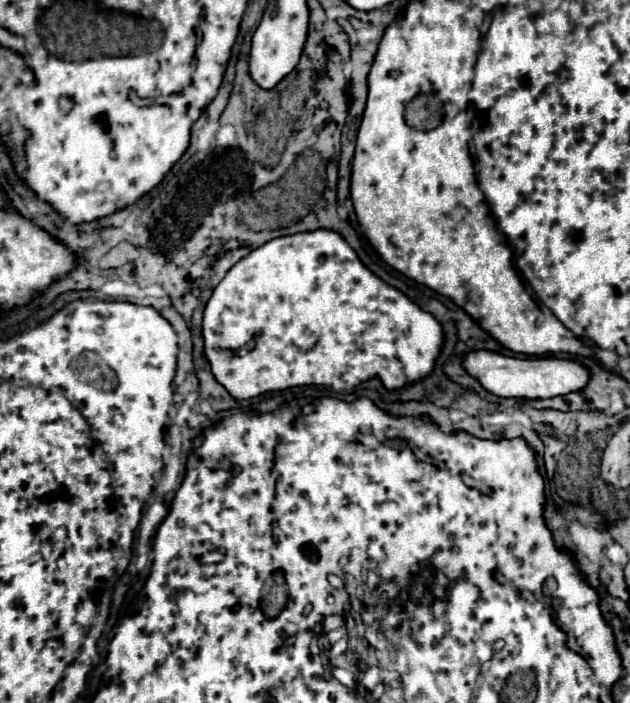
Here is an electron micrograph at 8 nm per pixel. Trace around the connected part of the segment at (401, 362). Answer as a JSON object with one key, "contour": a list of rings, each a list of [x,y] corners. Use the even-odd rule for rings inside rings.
{"contour":[[[313,230],[313,232],[301,232],[293,236],[281,236],[275,240],[265,242],[263,246],[255,248],[251,254],[247,254],[243,260],[239,260],[227,276],[215,286],[207,306],[205,306],[205,318],[203,318],[203,338],[205,338],[205,356],[211,364],[211,372],[217,378],[219,384],[227,388],[227,392],[237,398],[253,398],[265,392],[275,392],[275,390],[285,390],[293,386],[303,386],[303,384],[321,384],[321,386],[333,386],[333,390],[343,392],[351,390],[353,386],[369,380],[369,378],[381,378],[385,388],[403,388],[409,382],[415,382],[423,378],[423,372],[433,370],[433,362],[439,356],[441,344],[443,344],[443,330],[439,322],[423,312],[417,304],[413,304],[403,292],[391,288],[385,284],[381,278],[377,278],[371,270],[367,270],[361,260],[357,258],[355,250],[333,230]]]}

